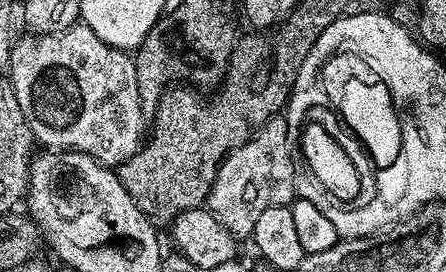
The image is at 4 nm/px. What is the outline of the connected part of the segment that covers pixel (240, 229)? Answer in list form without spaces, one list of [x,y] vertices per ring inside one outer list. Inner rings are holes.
[[[283,116],[269,119],[257,133],[252,134],[241,148],[224,158],[205,206],[236,240],[250,239],[257,220],[269,208],[290,206],[296,199],[295,170],[297,162],[291,159],[293,148],[286,138],[287,122]]]

